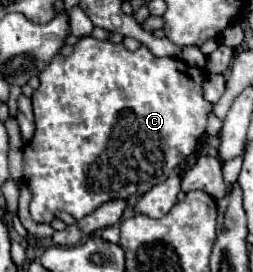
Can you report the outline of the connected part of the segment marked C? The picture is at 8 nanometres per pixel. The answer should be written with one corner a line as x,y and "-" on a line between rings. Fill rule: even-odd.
81,37
73,45
71,55
57,55
53,61
39,73
39,89
33,93
33,111
35,111
35,135
31,143
23,149
23,177
25,185
31,191
31,217
37,223
51,223
55,219
57,211
65,211
75,219
81,219
89,213
93,213
99,205
111,201
111,199
127,199
129,195
143,195
157,183
165,181
173,169
183,165
187,159
191,159
197,153
199,137
205,133
207,117
211,113
211,103
203,99
203,83
205,83
205,71
197,69
193,65
187,65
183,59
175,57
157,57
149,51
149,47
141,45
137,51
127,51
123,45
113,45
107,41
97,41
93,37

